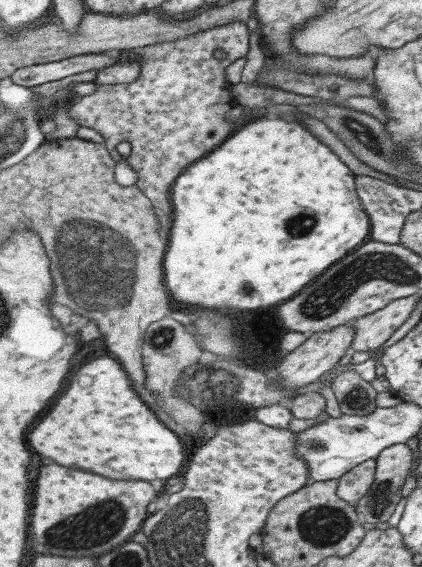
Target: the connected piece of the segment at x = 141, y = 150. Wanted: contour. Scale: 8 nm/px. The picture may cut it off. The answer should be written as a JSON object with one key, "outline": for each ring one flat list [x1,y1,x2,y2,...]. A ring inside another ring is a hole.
{"outline":[[232,22,226,26,210,28,198,35,179,39,172,43,161,43,140,50,142,74,136,82,113,84,98,78,91,85,96,86,94,94,74,97,68,104,68,117,78,126,94,129,104,138,105,146,117,162,125,160,136,172,136,186,150,197,162,226,171,226,173,222,172,190,177,178,191,164,212,152,218,144,226,141,234,133,233,122,226,119,226,113,237,105,233,94,233,85,226,80,224,70,238,58,244,58,250,50,250,28,246,22],[216,50,226,52,226,59,216,58],[128,142,131,153,124,158,116,144]]}

